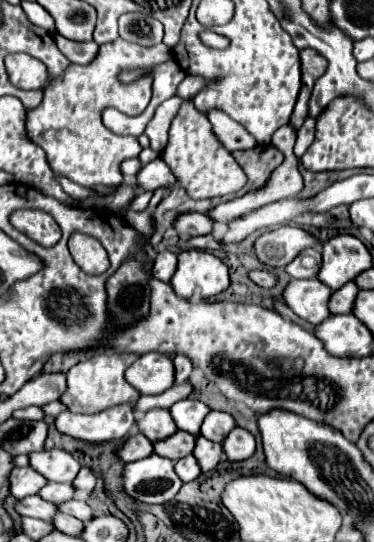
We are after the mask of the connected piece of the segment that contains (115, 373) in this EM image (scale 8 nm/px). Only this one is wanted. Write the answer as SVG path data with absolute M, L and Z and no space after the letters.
M114 352L114 354L98 354L92 356L76 366L72 366L66 372L68 378L68 390L60 398L74 414L98 414L106 408L118 406L118 404L132 404L140 398L140 392L130 386L124 378L124 370L138 358L138 354L126 354L126 352Z

